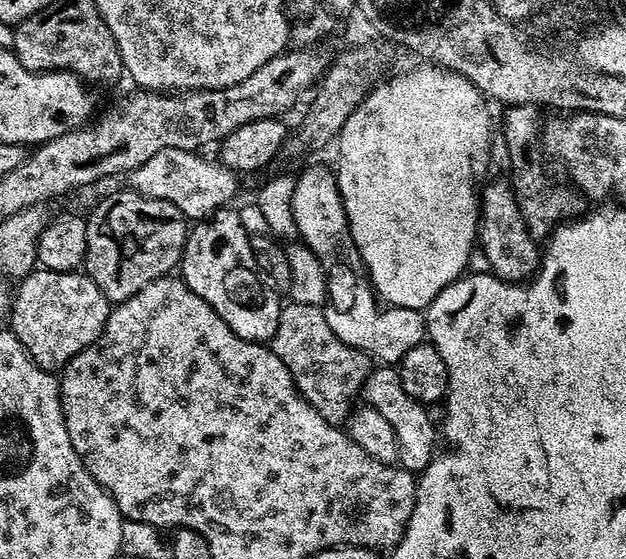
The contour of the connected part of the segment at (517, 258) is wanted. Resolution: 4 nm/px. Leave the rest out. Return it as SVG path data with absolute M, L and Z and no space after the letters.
M507 180L492 181L485 189L483 186L478 247L486 253L491 272L504 281L527 282L535 277L536 270L540 268L541 246L530 235L518 207L518 199Z

